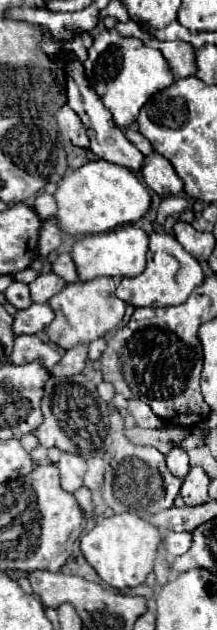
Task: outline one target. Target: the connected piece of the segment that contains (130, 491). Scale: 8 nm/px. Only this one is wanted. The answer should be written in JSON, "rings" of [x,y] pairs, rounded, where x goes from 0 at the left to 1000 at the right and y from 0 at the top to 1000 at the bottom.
{"rings":[[[544,651],[507,657],[507,676],[498,689],[516,695],[516,752],[488,752],[479,765],[479,797],[544,816],[544,813],[599,813],[636,816],[645,822],[673,822],[673,816],[719,816],[737,810],[765,810],[802,800],[811,784],[829,781],[839,762],[793,756],[765,743],[765,727],[747,717],[710,711],[627,708],[571,692],[571,667]]]}

